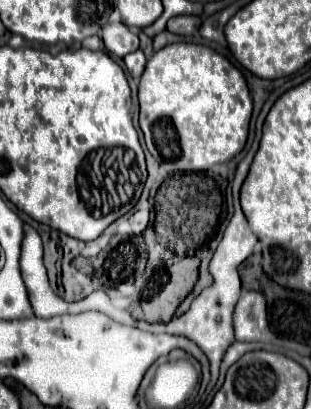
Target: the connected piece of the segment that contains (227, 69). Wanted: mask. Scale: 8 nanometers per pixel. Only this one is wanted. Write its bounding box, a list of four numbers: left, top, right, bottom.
[139,43,251,171]

